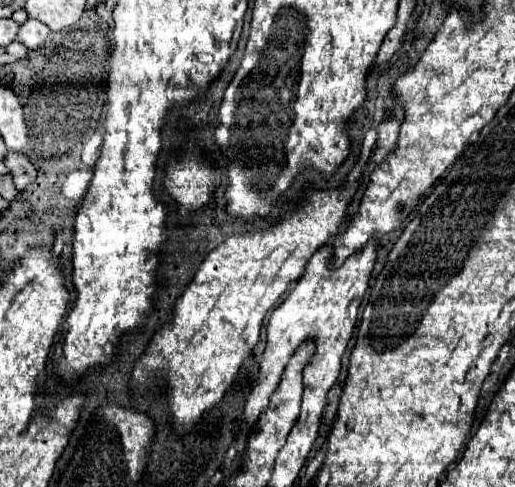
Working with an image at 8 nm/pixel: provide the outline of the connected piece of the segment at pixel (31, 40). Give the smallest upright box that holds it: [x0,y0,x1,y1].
[18,20,50,48]

